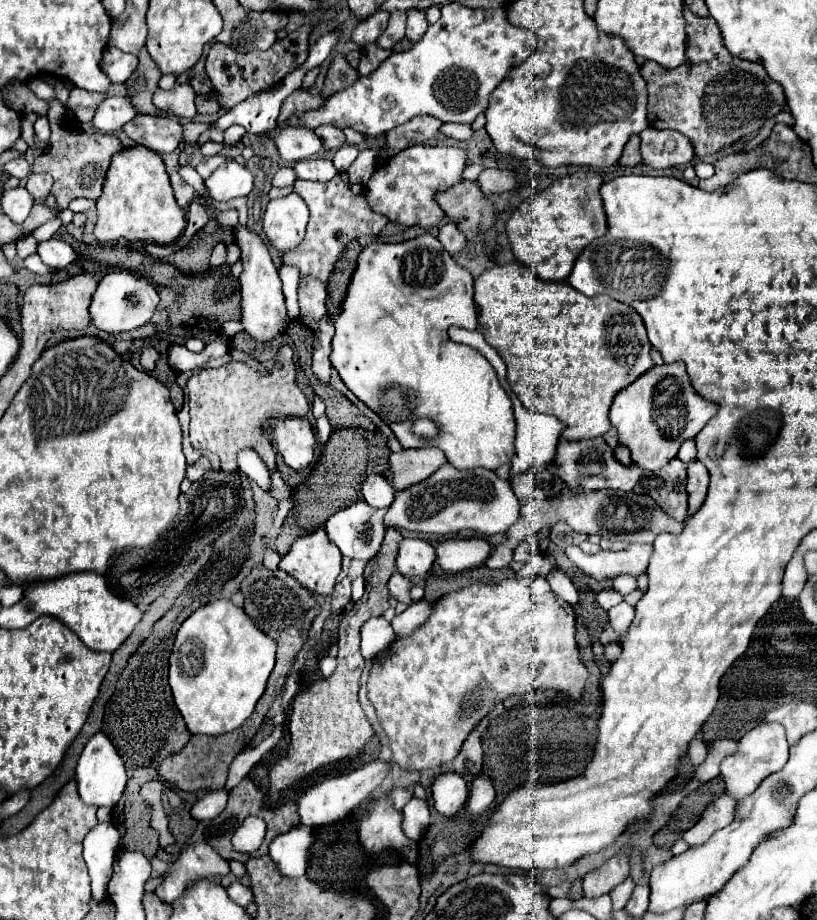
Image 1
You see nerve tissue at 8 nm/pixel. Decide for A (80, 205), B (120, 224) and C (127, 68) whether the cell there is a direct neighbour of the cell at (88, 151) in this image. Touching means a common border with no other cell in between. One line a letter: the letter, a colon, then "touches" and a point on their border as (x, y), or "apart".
A: touches (81, 197)
B: touches (106, 172)
C: apart

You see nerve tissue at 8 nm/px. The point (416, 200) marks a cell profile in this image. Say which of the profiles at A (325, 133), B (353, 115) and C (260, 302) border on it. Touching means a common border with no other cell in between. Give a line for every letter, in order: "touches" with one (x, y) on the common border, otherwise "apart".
A: apart
B: apart
C: apart

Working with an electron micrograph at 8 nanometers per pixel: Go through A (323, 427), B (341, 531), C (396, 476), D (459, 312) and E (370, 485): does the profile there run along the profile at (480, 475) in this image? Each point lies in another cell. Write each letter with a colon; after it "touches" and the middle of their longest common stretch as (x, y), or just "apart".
A: apart
B: touches (383, 519)
C: touches (423, 479)
D: touches (470, 468)
E: touches (392, 501)

